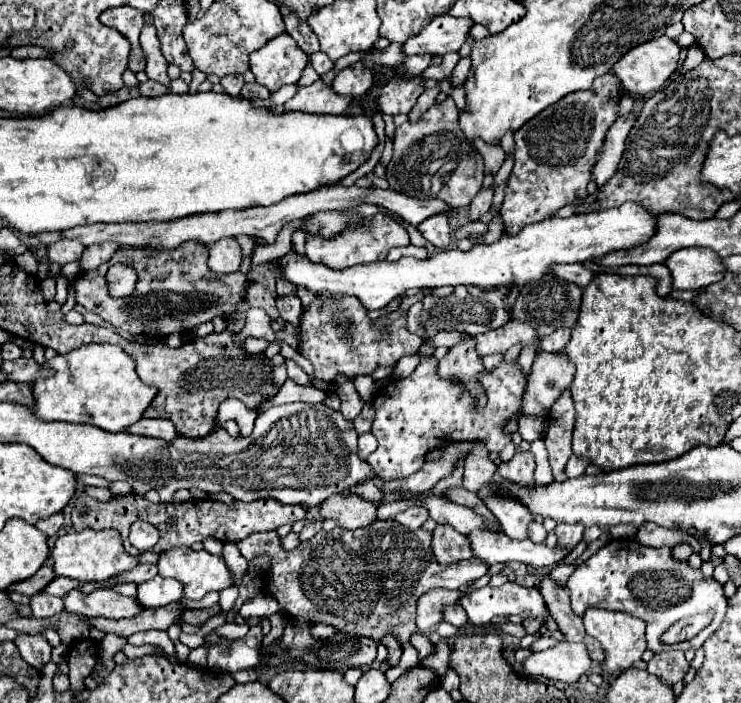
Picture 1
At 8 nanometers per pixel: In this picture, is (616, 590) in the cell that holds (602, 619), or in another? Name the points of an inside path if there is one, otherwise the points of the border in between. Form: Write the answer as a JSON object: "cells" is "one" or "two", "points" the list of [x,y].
{"cells":"two","points":[[583,617],[586,610],[606,609],[609,611],[627,612],[636,618],[642,619],[645,622],[647,648]]}

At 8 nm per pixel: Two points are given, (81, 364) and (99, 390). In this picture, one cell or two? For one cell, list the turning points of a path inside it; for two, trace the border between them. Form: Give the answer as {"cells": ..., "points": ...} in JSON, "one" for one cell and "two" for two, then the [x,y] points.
{"cells":"one","points":[[86,379]]}

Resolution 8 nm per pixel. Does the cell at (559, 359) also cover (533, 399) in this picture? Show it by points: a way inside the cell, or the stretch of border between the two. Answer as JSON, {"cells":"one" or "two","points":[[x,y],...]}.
{"cells":"one","points":[[540,379]]}

